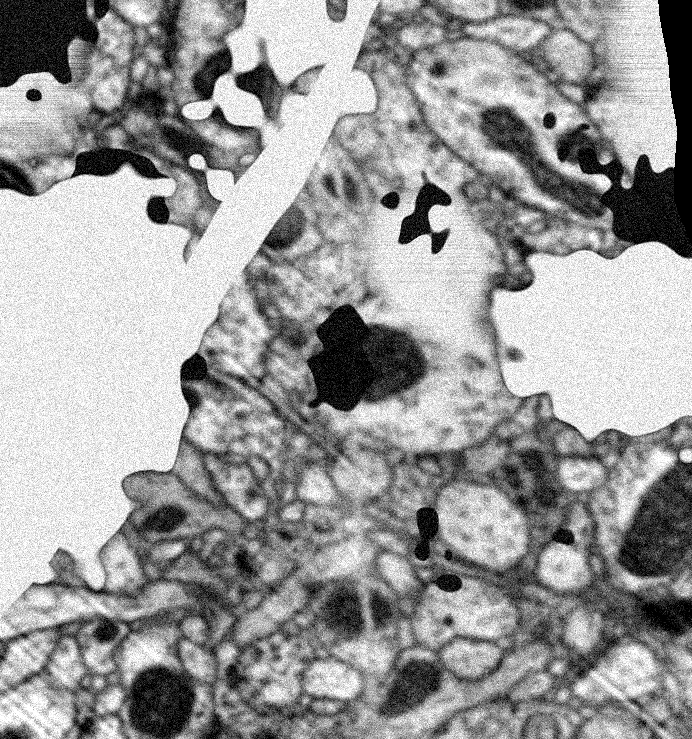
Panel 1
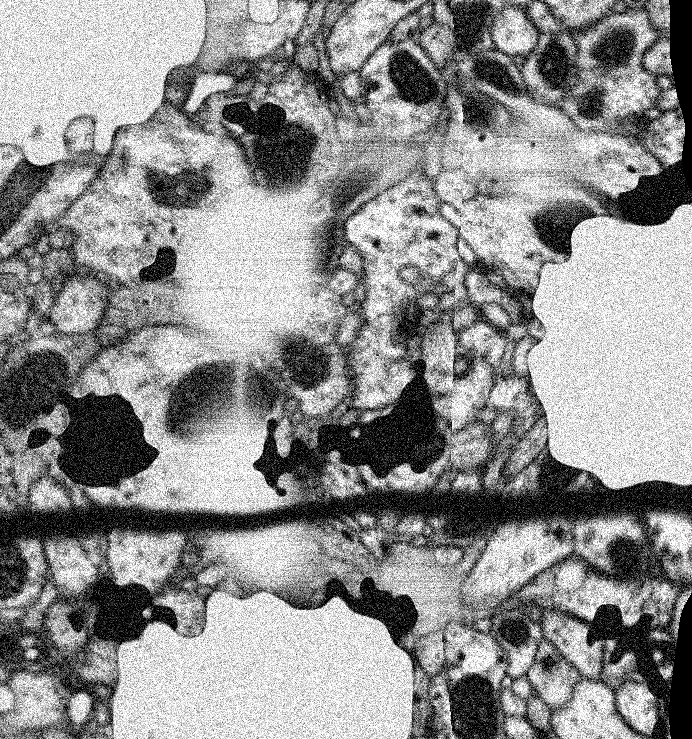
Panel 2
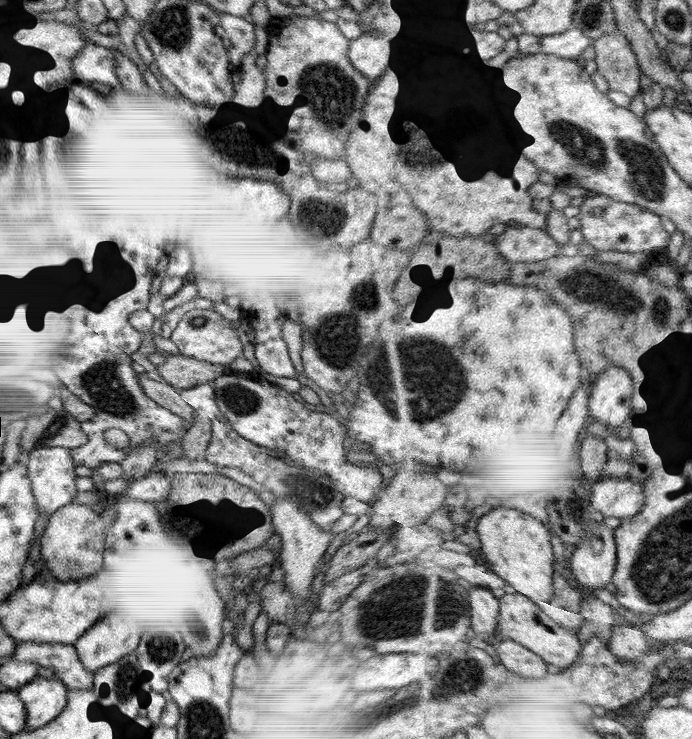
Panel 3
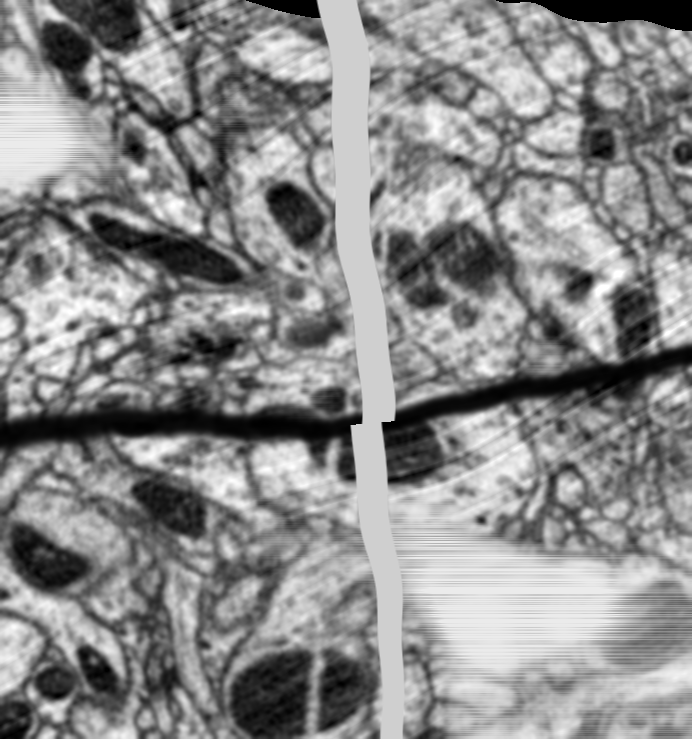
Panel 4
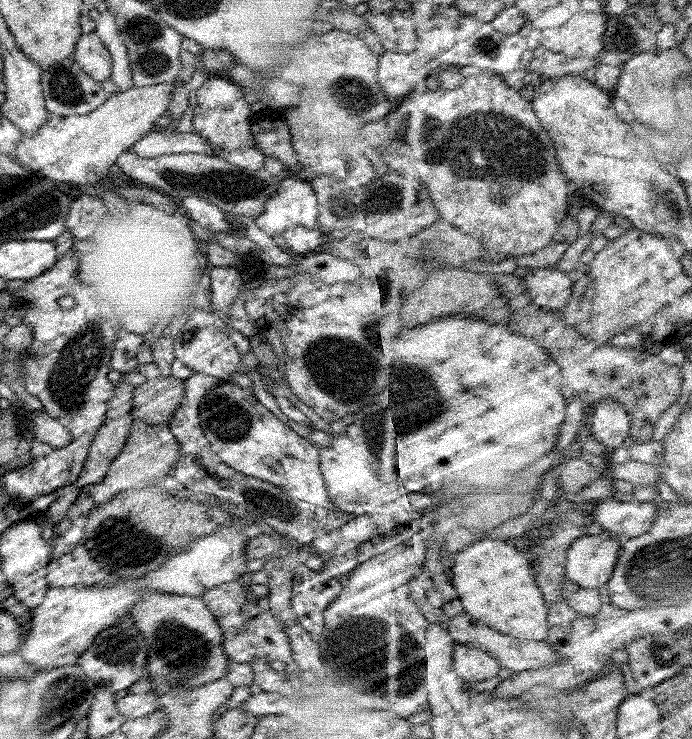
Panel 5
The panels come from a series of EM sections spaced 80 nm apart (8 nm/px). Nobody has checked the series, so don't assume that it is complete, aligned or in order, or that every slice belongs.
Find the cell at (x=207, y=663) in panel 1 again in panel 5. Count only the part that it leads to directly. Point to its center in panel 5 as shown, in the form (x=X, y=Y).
(x=233, y=727)

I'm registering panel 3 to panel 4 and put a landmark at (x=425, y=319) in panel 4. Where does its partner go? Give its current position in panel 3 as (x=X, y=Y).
(x=431, y=178)

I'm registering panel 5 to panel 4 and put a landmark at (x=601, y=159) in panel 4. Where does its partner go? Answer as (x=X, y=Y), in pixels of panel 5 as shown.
(x=618, y=49)

